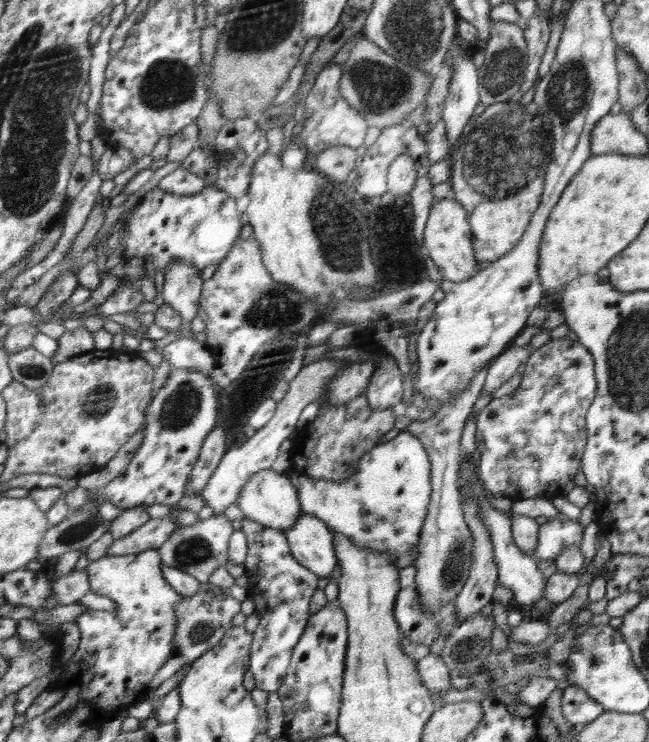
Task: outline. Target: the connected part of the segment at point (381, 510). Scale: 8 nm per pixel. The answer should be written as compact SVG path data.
M402 430L393 439L380 443L358 462L356 473L344 481L315 480L306 474L290 471L294 487L298 487L301 510L306 515L324 520L330 530L350 538L360 548L392 553L394 558L408 554L419 543L424 518L428 514L432 484L430 483L431 463L426 446L407 430Z

